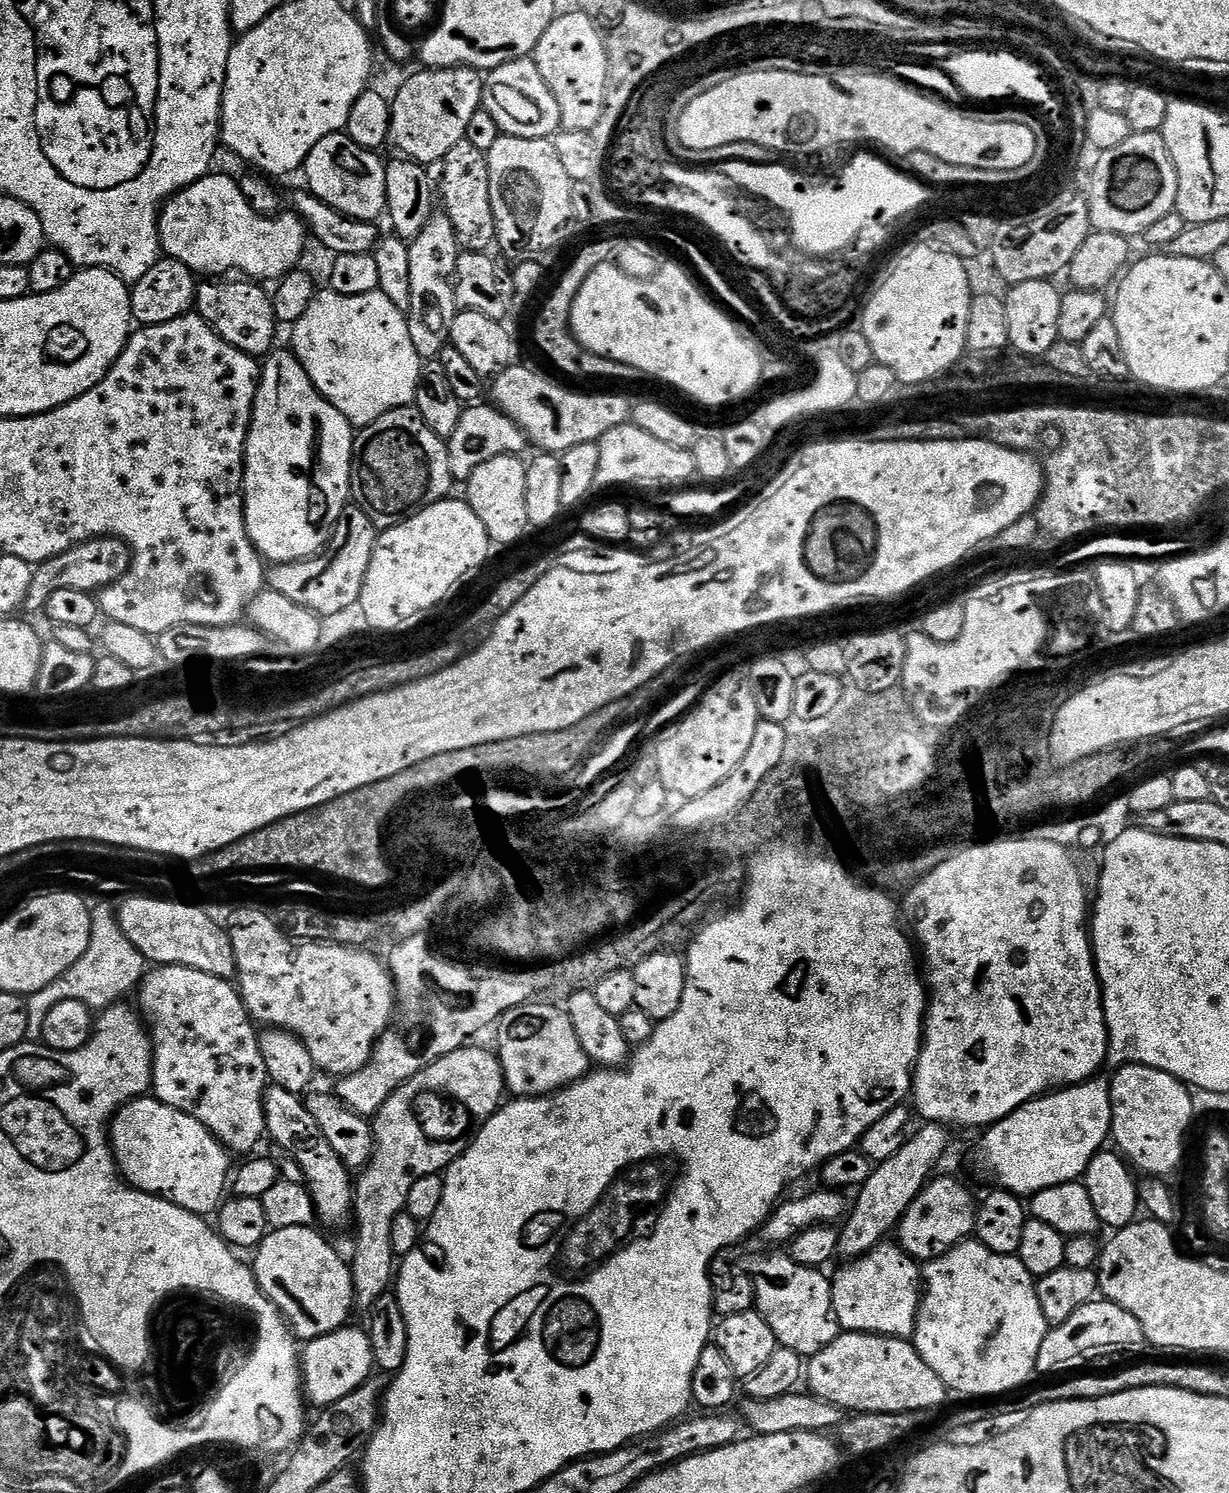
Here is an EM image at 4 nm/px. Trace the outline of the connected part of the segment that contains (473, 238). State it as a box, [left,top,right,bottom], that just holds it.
[438,142,496,253]

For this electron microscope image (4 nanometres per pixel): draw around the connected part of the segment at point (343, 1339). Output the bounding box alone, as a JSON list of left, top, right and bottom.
[299,1326,374,1410]

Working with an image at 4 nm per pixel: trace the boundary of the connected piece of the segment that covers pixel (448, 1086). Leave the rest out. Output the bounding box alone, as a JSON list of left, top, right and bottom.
[350,1047,505,1309]

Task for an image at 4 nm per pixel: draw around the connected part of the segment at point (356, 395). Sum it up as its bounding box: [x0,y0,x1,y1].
[290,290,422,430]

